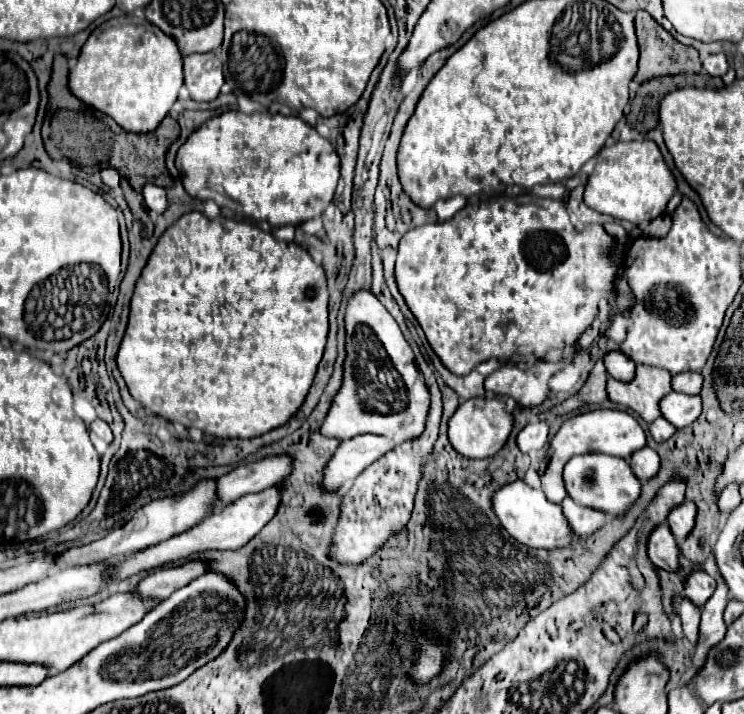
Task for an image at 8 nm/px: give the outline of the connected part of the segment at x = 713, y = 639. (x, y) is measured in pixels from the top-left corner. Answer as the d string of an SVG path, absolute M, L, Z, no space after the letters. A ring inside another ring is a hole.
M716 574L716 582L718 582L716 592L702 606L700 638L698 638L698 644L696 644L696 650L694 650L694 658L692 658L692 664L696 666L696 672L700 672L704 668L708 652L716 644L720 644L724 634L726 634L726 624L722 620L722 612L724 612L726 602L728 602L728 588L726 588L724 580L720 580L720 574Z

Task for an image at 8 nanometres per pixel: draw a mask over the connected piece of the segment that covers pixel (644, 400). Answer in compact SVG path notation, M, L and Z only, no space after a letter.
M638 364L636 376L630 382L620 382L608 376L606 394L612 402L634 410L644 422L650 424L660 416L660 398L672 392L670 380L672 376L668 376L668 372L664 372L662 368Z

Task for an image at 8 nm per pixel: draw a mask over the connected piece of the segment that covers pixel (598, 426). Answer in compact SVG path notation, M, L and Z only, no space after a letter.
M598 408L598 410L592 410L592 412L572 416L570 420L566 420L562 424L562 428L556 432L556 436L550 442L550 448L548 448L550 462L548 462L548 466L542 474L542 490L544 490L548 500L560 504L566 496L566 488L564 488L564 480L562 480L562 468L572 456L586 454L586 452L596 452L596 454L620 456L620 458L626 460L634 450L640 450L644 446L646 446L646 434L640 428L640 424L628 412Z

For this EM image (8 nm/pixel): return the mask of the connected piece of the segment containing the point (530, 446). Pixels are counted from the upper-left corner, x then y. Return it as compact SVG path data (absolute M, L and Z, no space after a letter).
M538 420L538 422L530 422L520 434L518 434L518 446L524 454L530 454L534 450L540 450L546 446L550 436L550 424L546 420Z

